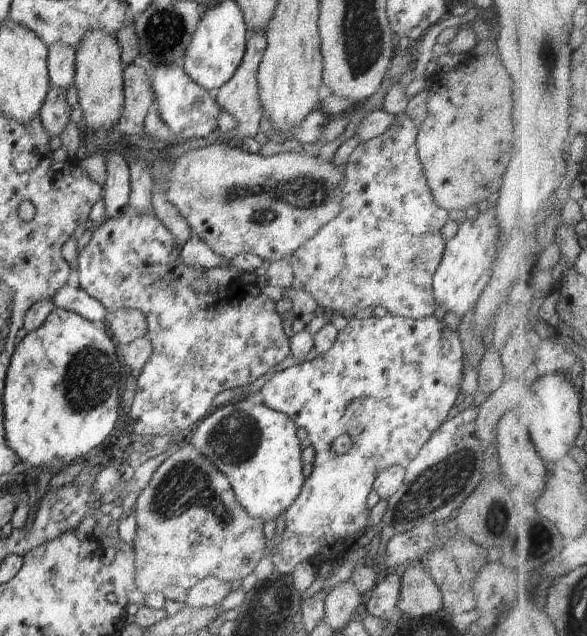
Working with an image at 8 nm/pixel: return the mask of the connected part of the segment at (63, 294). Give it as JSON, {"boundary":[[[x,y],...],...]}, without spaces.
{"boundary":[[[74,282],[57,290],[57,294],[51,300],[56,308],[75,312],[86,320],[93,322],[100,329],[103,329],[105,320],[109,320],[111,315],[107,312],[107,308],[103,308],[103,304],[99,300],[89,296],[85,290],[78,288]]]}

